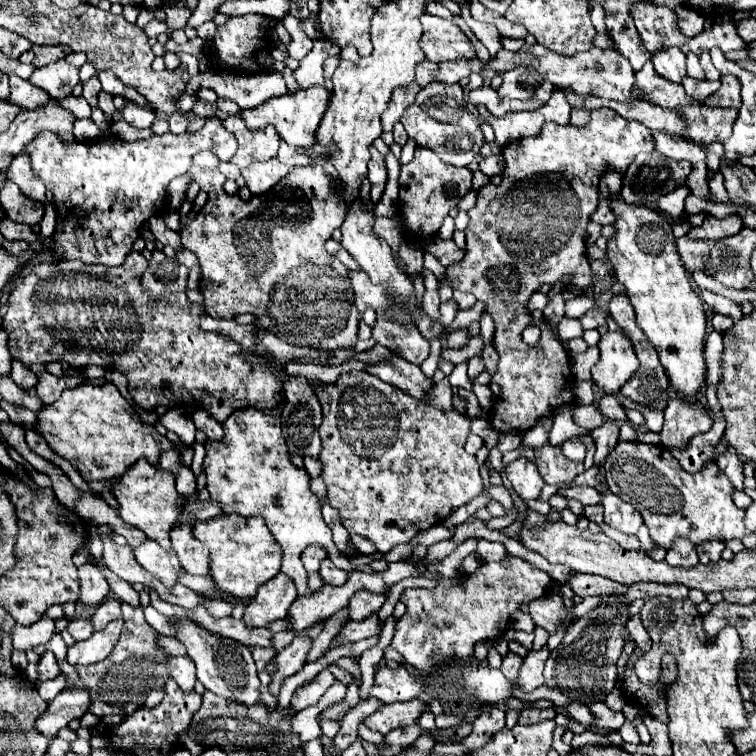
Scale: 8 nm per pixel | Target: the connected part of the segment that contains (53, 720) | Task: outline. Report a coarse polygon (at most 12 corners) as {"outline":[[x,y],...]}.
{"outline":[[68,688],[36,720],[44,736],[80,720],[90,704],[88,688]]}

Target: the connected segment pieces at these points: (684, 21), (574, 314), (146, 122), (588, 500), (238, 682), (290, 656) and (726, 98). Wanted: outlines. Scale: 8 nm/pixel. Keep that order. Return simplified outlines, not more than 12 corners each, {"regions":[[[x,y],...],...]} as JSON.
{"regions":[[[684,6],[676,8],[678,28],[694,38],[704,30],[704,16]],[[576,296],[566,302],[566,318],[580,318],[594,300]],[[132,102],[124,106],[122,114],[134,128],[150,128],[152,110],[140,108]],[[592,487],[560,492],[583,506],[601,503],[600,492]],[[172,620],[198,680],[248,708],[260,700],[250,648]],[[296,636],[274,656],[276,672],[268,686],[280,694],[284,678],[306,664],[312,640]],[[732,74],[720,78],[718,92],[706,106],[740,108],[740,80]]]}

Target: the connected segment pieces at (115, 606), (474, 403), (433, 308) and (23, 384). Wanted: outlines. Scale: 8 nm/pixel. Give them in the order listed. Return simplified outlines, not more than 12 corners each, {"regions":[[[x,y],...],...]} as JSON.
{"regions":[[[108,598],[90,622],[102,630],[108,620],[120,616],[120,600]],[[459,388],[458,394],[467,402],[466,414],[470,419],[481,417],[475,394]],[[426,290],[422,308],[428,316],[438,320],[440,298],[438,292]],[[12,362],[10,378],[24,390],[38,384],[38,376],[24,364]]]}

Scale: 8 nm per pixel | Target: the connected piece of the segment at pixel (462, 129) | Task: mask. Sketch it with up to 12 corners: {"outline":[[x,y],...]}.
{"outline":[[430,82],[400,122],[448,164],[484,140],[460,84]]}

